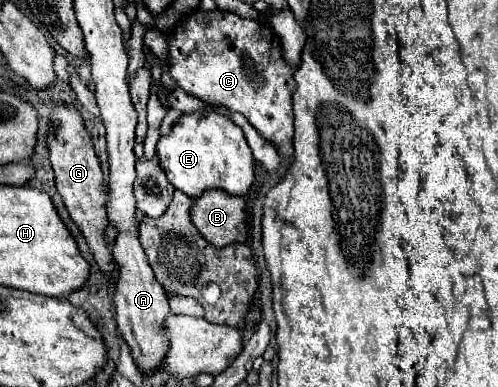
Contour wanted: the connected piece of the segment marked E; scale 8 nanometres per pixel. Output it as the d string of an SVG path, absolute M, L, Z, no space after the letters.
M175 109L167 111L161 123L161 135L165 137L161 137L157 143L161 167L175 189L189 197L199 197L207 189L223 189L229 195L247 195L255 181L255 159L241 127L217 111L181 115L183 113Z

